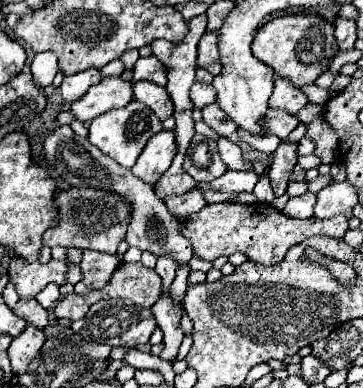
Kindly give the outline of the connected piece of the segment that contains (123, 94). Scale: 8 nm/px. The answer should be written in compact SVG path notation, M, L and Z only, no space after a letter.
M108 76L94 84L80 100L72 102L72 112L80 122L90 122L108 110L124 108L130 100L132 82L126 82L120 76Z

